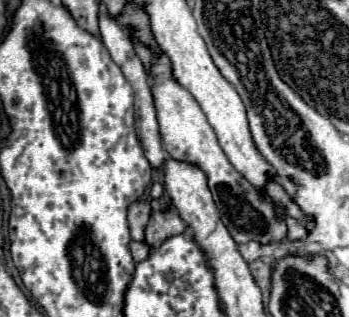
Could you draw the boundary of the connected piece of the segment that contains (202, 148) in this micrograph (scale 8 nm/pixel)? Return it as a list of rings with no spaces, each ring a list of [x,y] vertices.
[[[159,57],[155,67],[153,67],[151,89],[153,89],[155,107],[157,107],[157,121],[159,121],[159,127],[161,127],[161,137],[163,137],[163,143],[165,143],[169,155],[173,159],[183,159],[183,161],[195,163],[207,173],[211,193],[215,195],[215,203],[219,203],[219,211],[223,215],[223,223],[227,223],[227,227],[229,227],[229,231],[231,231],[231,235],[233,235],[233,239],[237,243],[259,241],[259,243],[265,245],[265,243],[281,241],[285,237],[287,227],[285,227],[285,223],[281,219],[275,217],[273,203],[285,203],[287,213],[291,217],[299,219],[299,223],[303,223],[307,229],[311,229],[311,221],[307,217],[303,217],[303,213],[299,211],[299,207],[295,203],[289,201],[289,195],[285,193],[285,189],[277,181],[271,181],[267,185],[268,199],[263,199],[233,169],[233,165],[229,163],[229,159],[221,151],[221,147],[217,143],[217,137],[215,137],[215,131],[207,123],[205,113],[201,111],[201,107],[197,105],[193,95],[173,79],[169,61],[165,57]]]

